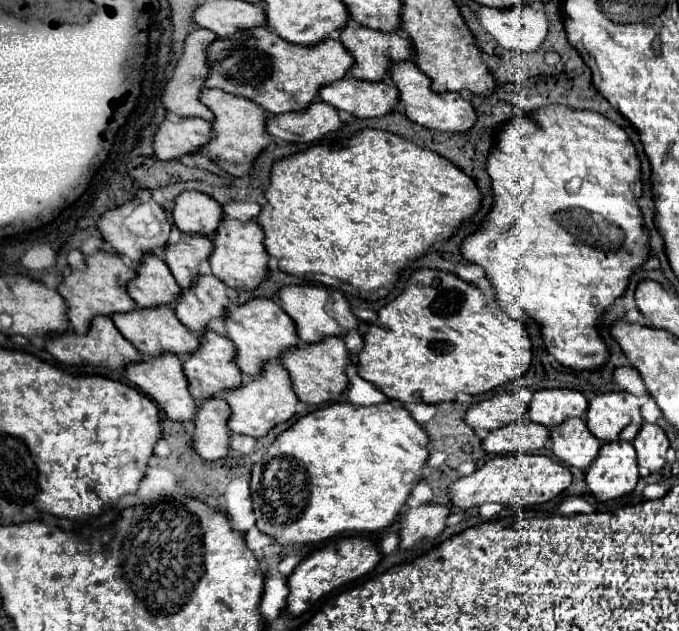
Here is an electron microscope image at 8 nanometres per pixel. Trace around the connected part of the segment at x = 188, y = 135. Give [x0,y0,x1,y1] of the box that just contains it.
[155,119,213,161]

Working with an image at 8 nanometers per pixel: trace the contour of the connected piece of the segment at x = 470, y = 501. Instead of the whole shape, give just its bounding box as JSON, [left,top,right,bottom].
[449,455,571,509]

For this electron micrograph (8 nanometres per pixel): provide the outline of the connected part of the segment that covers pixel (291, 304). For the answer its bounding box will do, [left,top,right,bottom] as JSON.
[279,285,361,343]

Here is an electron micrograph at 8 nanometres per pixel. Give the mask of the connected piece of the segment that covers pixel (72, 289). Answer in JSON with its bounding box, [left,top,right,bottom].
[59,251,137,335]

